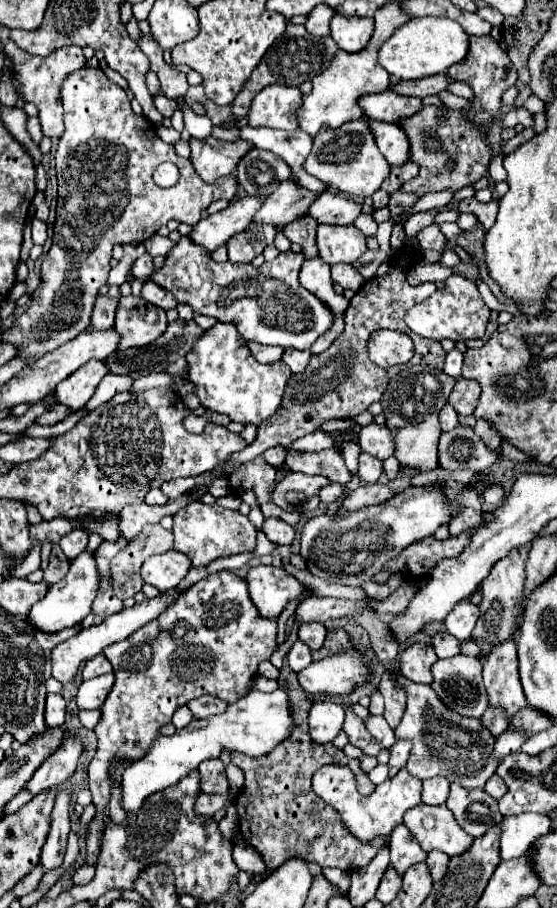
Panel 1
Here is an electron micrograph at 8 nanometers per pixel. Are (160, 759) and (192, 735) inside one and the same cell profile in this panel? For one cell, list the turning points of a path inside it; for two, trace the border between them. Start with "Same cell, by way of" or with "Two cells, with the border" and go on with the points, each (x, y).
Same cell, by way of (176, 752)

